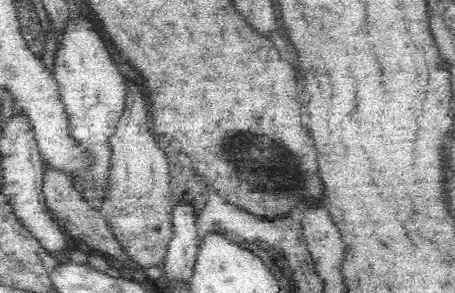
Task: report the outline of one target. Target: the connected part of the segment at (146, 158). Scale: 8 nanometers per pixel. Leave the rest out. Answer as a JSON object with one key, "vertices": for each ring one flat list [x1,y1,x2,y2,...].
{"vertices":[[124,76,124,84,124,110,115,131,108,137,108,192,99,211,124,251,140,263,140,268,146,269,165,261,167,246,172,236,173,203,169,182,173,175,170,172,174,170,169,164,170,152,164,152,159,148,154,140,154,133,150,131,152,124,148,119,149,111,146,109,144,92,130,76]]}

